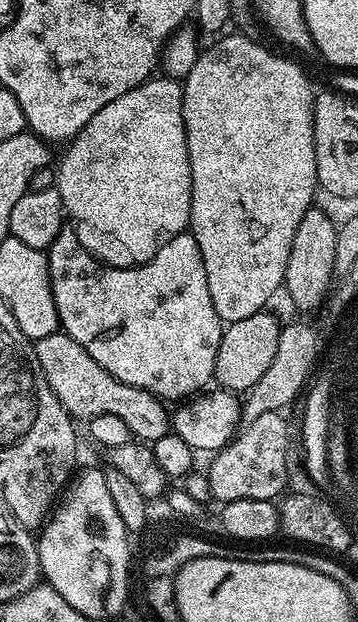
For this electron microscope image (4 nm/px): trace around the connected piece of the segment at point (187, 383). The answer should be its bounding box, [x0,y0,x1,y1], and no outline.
[47,224,223,400]

